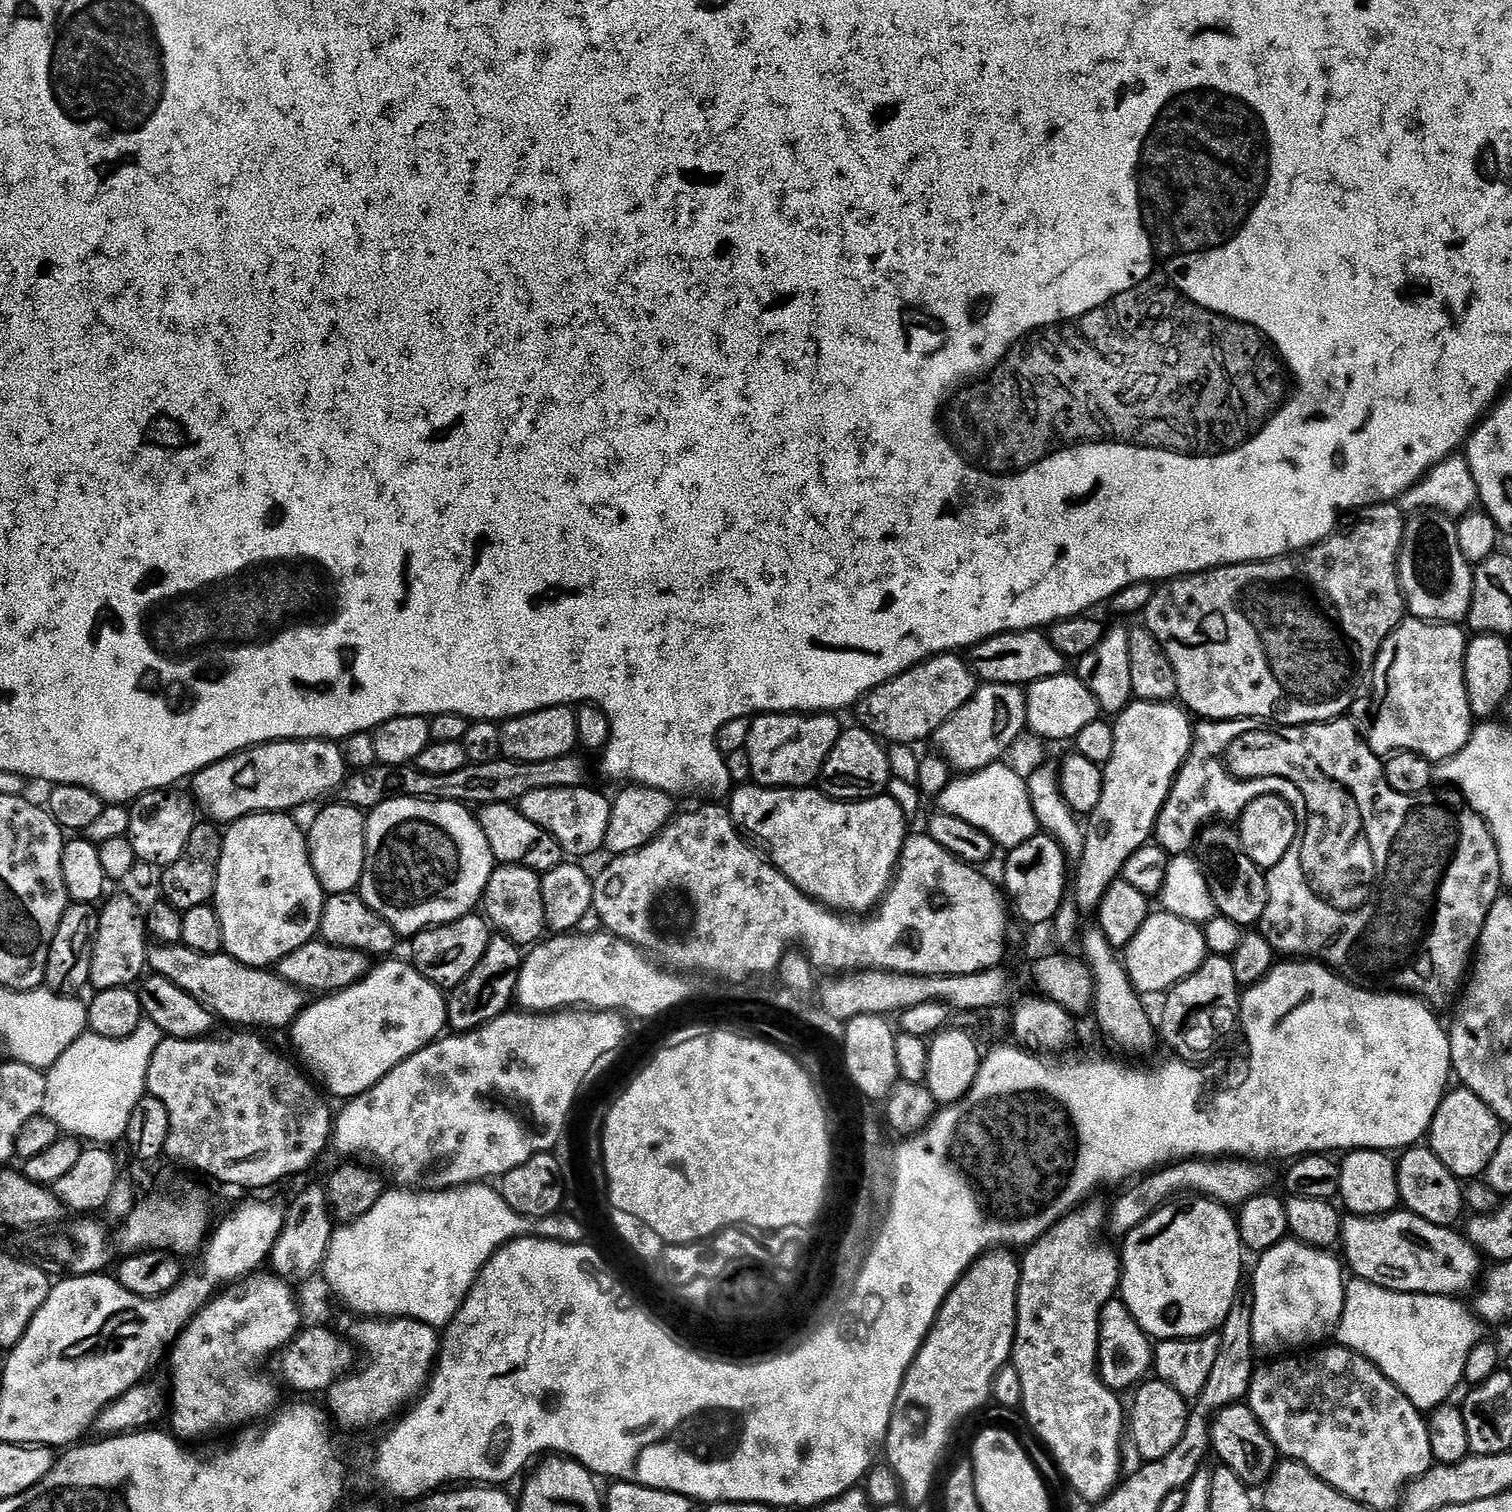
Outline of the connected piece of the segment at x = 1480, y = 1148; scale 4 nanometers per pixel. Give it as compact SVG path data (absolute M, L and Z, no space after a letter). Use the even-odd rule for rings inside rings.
M1463 1086L1457 1089L1457 1092L1449 1091L1438 1106L1426 1140L1433 1154L1441 1159L1446 1169L1450 1170L1450 1174L1461 1182L1471 1182L1485 1175L1506 1132L1504 1128L1500 1129L1500 1117L1492 1111L1491 1106L1482 1102L1482 1098L1478 1098L1478 1094Z

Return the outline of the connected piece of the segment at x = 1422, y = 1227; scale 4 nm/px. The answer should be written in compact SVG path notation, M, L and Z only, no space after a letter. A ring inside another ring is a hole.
M1393 1210L1382 1216L1349 1215L1342 1224L1343 1259L1348 1259L1347 1267L1353 1268L1355 1275L1361 1280L1368 1280L1383 1288L1395 1292L1417 1292L1427 1296L1463 1297L1463 1292L1471 1293L1481 1279L1481 1253L1468 1241L1467 1235L1456 1233L1455 1227L1443 1228L1418 1217L1407 1210Z

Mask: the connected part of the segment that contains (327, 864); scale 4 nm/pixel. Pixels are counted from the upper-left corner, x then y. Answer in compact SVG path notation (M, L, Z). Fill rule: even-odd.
M335 803L326 805L313 818L312 829L309 827L306 832L314 874L328 896L357 891L366 862L368 822L365 813L346 803Z

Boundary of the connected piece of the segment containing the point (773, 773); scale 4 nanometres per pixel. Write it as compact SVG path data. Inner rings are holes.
M770 712L760 714L752 720L750 738L746 749L748 768L751 779L761 788L806 788L815 785L820 779L820 772L824 768L830 750L838 742L842 731L842 724L836 721L832 714L789 714L786 712ZM784 736L804 736L792 744L784 742L778 756L774 756L762 772L762 750L764 746L780 746L786 740Z

